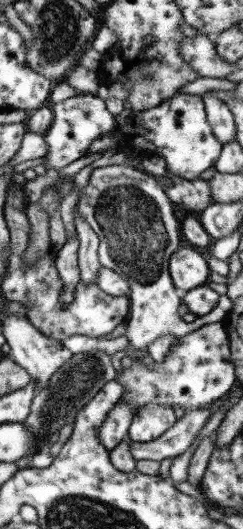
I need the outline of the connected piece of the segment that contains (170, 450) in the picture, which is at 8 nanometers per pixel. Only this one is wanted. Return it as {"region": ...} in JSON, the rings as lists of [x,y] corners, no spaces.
{"region":[[[225,397],[213,401],[211,405],[202,409],[186,411],[180,420],[176,420],[172,428],[166,434],[158,437],[158,440],[148,443],[130,443],[134,458],[138,460],[162,461],[178,457],[192,445],[194,439],[202,430],[202,426],[208,421],[212,411],[222,404]]]}

